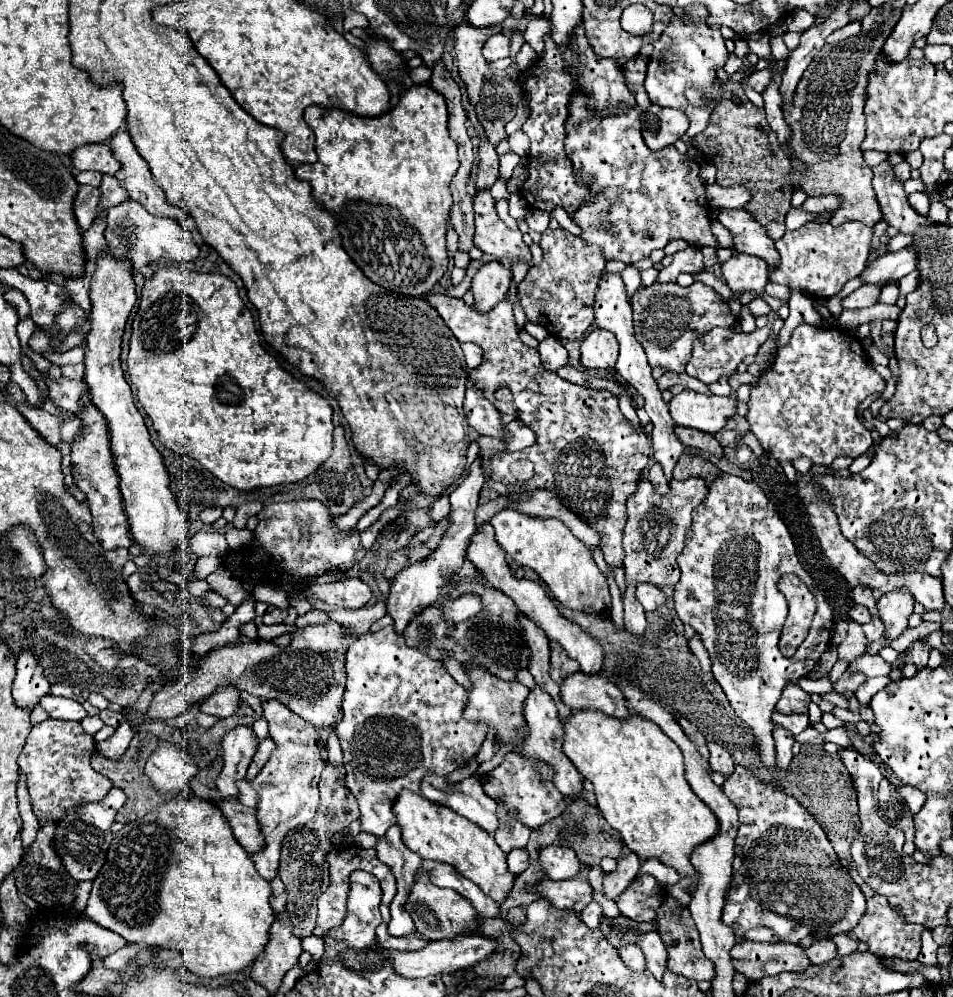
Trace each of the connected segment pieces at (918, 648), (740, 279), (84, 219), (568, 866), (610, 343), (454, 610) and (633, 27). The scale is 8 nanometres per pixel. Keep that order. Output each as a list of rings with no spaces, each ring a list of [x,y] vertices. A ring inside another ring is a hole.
[[[921,639],[921,641],[915,641],[915,643],[913,643],[913,647],[907,651],[905,665],[907,665],[907,663],[913,663],[917,669],[923,669],[923,667],[927,667],[929,651],[931,651],[931,647],[927,647],[927,645],[925,645],[925,639]]]
[[[735,253],[721,267],[723,267],[723,279],[727,281],[733,293],[755,291],[757,295],[761,295],[765,283],[769,281],[767,263],[755,255]]]
[[[79,185],[79,191],[73,201],[73,215],[81,231],[87,231],[93,219],[97,217],[97,203],[99,203],[99,189],[91,185]]]
[[[549,845],[549,849],[541,851],[539,861],[541,861],[541,867],[545,869],[547,877],[553,881],[573,879],[581,871],[577,855],[573,853],[573,849],[567,849],[567,847]]]
[[[595,329],[587,339],[581,341],[581,363],[589,369],[611,369],[615,367],[619,353],[617,339],[605,329]]]
[[[463,595],[455,601],[451,599],[445,599],[443,601],[443,613],[445,613],[445,619],[447,621],[453,621],[453,623],[461,623],[477,613],[481,613],[483,605],[481,605],[481,599],[477,595]]]
[[[629,5],[621,15],[621,25],[631,35],[649,35],[653,27],[651,11],[645,5]]]

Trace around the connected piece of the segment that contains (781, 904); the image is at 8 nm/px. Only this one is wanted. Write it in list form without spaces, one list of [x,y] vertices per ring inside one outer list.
[[[735,765],[735,771],[725,781],[723,791],[731,799],[731,803],[739,809],[739,821],[741,821],[739,833],[737,833],[737,839],[735,839],[735,871],[733,871],[733,881],[731,881],[731,889],[727,893],[727,899],[725,899],[725,909],[723,909],[723,923],[729,925],[731,929],[735,929],[737,941],[743,941],[743,933],[749,931],[749,929],[753,929],[753,927],[759,927],[759,925],[761,927],[771,927],[781,937],[781,941],[785,941],[785,943],[799,943],[803,937],[809,937],[809,935],[813,935],[815,939],[829,939],[831,935],[837,935],[837,933],[849,933],[859,923],[859,919],[865,913],[865,897],[863,897],[861,889],[857,887],[857,883],[847,873],[847,869],[841,865],[837,853],[833,851],[833,847],[831,847],[825,831],[815,821],[815,817],[795,797],[783,793],[779,787],[775,787],[771,783],[759,781],[749,769],[745,769],[741,765]]]

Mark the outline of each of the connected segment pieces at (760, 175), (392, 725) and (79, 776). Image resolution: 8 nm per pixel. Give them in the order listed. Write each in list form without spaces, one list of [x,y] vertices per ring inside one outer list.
[[[739,81],[723,83],[723,101],[717,103],[717,109],[713,111],[713,117],[703,133],[691,139],[691,145],[697,147],[707,161],[711,161],[717,167],[717,183],[723,187],[731,185],[745,185],[753,197],[745,205],[753,217],[761,225],[767,227],[769,237],[775,241],[785,235],[785,215],[791,209],[791,195],[793,189],[789,189],[789,169],[791,163],[783,155],[775,131],[769,127],[765,119],[765,111],[755,107]]]
[[[383,627],[377,633],[359,635],[345,655],[347,691],[343,699],[343,721],[335,727],[345,765],[345,785],[355,795],[361,811],[361,829],[383,837],[391,825],[395,825],[393,803],[401,789],[419,793],[419,785],[425,775],[447,775],[459,765],[477,755],[485,741],[487,723],[473,723],[463,717],[467,705],[467,691],[455,683],[441,661],[429,659],[425,653],[405,645],[405,639],[395,633],[393,627]]]
[[[49,719],[33,725],[25,749],[19,755],[19,769],[27,777],[27,789],[31,795],[31,807],[39,825],[57,823],[65,817],[67,809],[85,803],[101,801],[113,783],[91,767],[91,753],[95,751],[95,739],[87,735],[77,721]]]

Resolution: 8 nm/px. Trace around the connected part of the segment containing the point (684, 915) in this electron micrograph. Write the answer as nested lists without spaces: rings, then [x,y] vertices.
[[[667,895],[665,901],[661,903],[661,907],[657,909],[655,931],[661,935],[667,951],[669,951],[669,961],[667,961],[669,971],[683,975],[687,979],[693,979],[693,981],[711,981],[713,979],[713,965],[709,965],[709,959],[701,951],[699,933],[695,929],[695,923],[693,923],[693,917],[691,917],[687,905],[681,905],[677,899]]]

